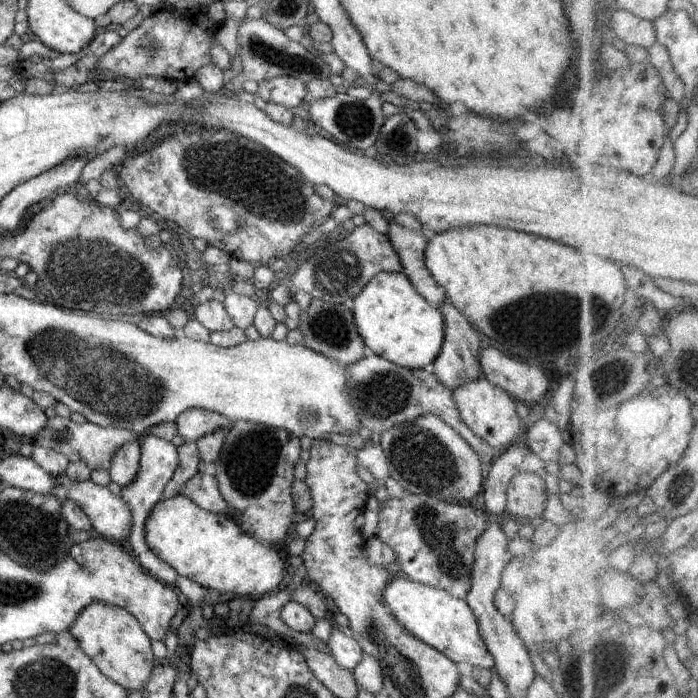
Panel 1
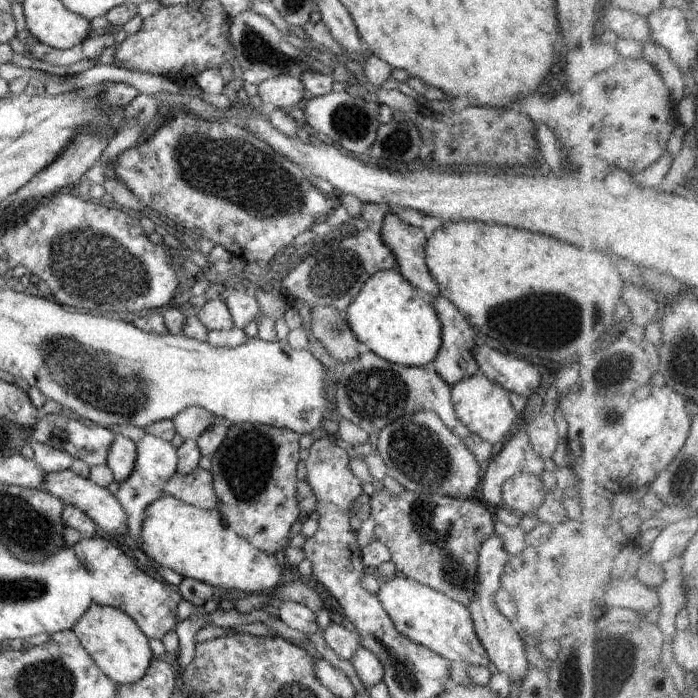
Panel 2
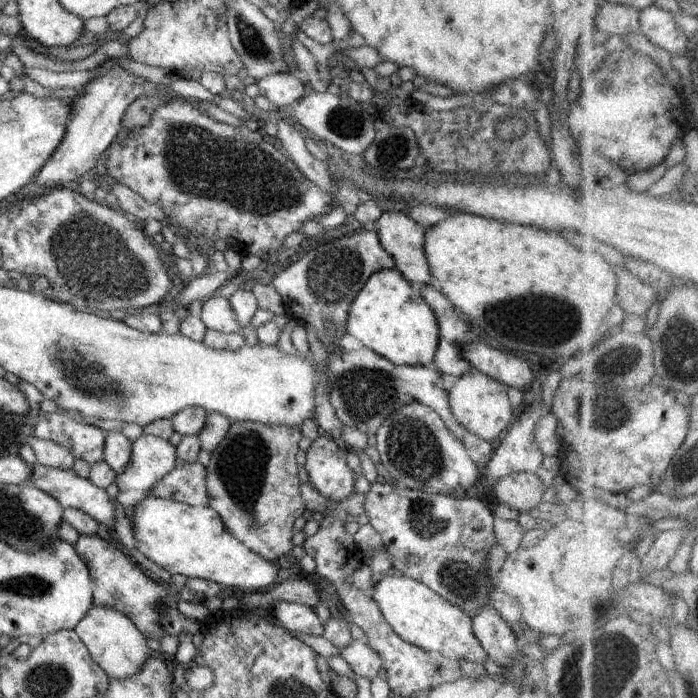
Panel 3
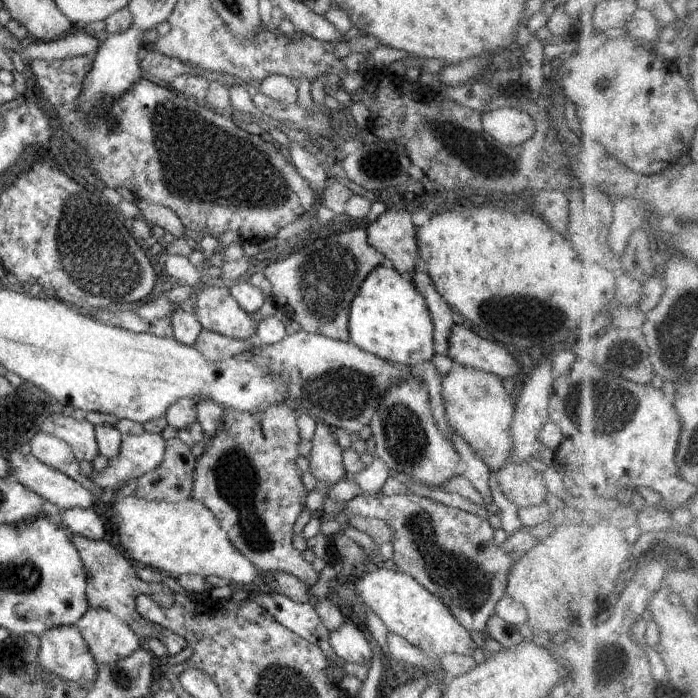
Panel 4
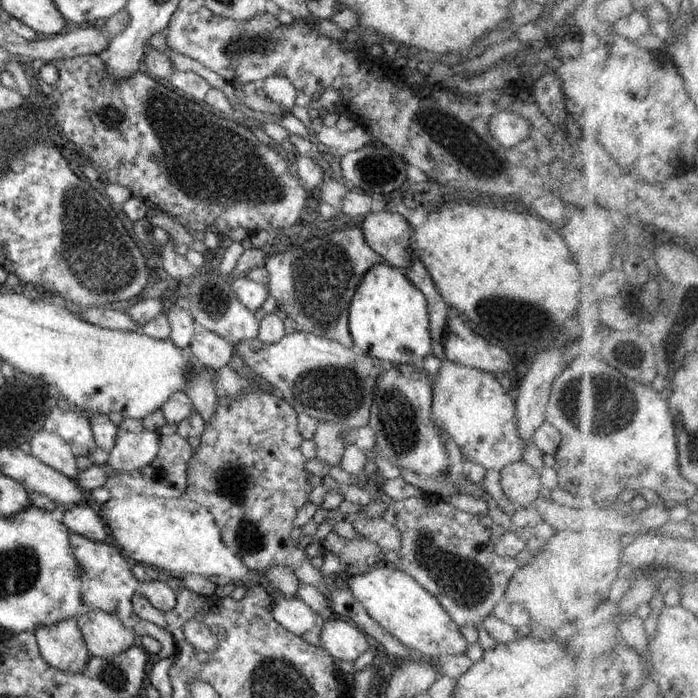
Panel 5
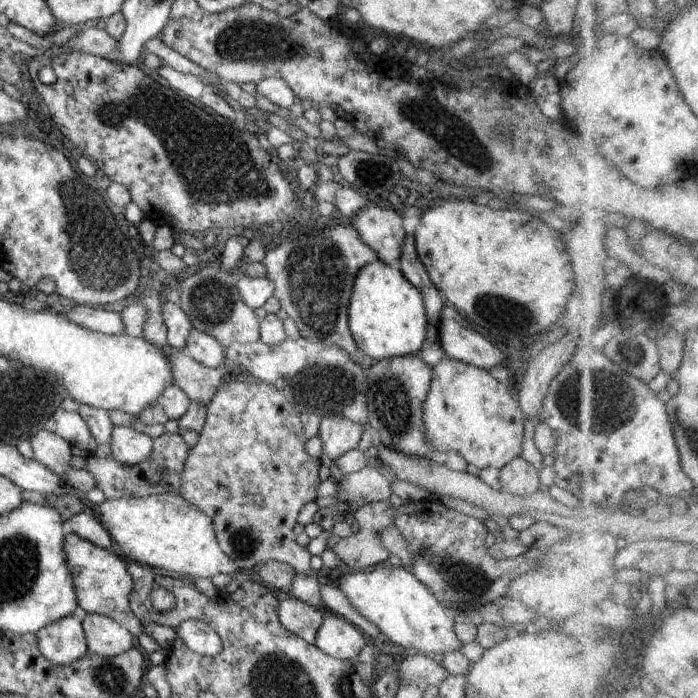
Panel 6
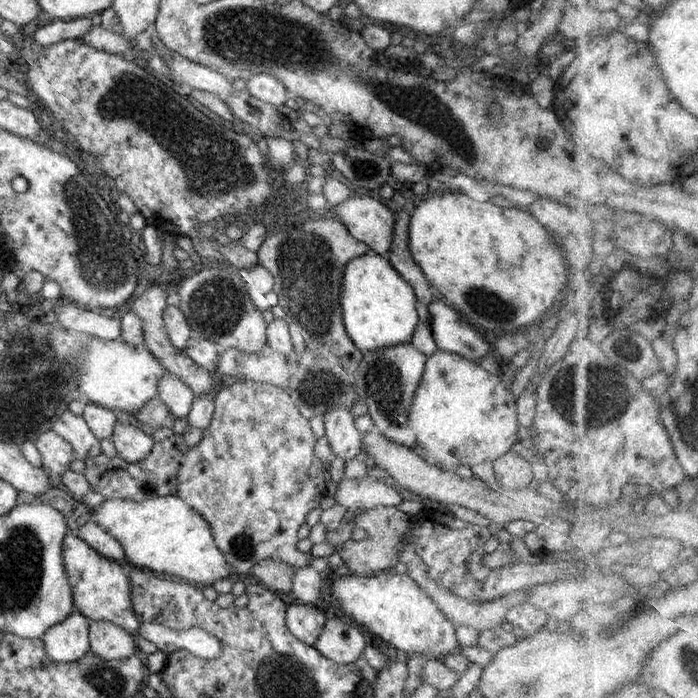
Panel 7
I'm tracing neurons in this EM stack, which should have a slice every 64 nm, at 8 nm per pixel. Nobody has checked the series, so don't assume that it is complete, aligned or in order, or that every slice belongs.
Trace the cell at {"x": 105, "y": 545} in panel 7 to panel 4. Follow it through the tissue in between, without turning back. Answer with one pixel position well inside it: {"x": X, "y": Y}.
{"x": 86, "y": 522}

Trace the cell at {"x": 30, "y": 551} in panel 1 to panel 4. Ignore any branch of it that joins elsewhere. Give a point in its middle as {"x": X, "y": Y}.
{"x": 0, "y": 500}

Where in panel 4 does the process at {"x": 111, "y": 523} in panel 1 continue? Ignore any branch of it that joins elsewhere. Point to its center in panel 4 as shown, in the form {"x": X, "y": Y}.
{"x": 53, "y": 486}

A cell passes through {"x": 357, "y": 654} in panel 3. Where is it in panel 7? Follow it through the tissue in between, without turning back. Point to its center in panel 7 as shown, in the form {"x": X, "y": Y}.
{"x": 341, "y": 642}

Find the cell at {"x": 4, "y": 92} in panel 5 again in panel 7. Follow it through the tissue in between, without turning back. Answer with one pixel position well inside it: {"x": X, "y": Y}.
{"x": 20, "y": 121}

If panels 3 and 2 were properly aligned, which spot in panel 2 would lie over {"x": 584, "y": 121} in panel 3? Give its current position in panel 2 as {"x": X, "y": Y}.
{"x": 584, "y": 121}

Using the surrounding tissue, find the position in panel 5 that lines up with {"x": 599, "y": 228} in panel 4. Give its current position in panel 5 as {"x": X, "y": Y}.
{"x": 600, "y": 229}

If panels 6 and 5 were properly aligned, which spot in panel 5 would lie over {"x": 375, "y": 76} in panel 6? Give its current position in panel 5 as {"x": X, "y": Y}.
{"x": 376, "y": 76}

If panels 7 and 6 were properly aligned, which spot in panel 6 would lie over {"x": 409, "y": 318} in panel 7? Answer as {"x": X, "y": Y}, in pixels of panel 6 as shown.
{"x": 414, "y": 322}

